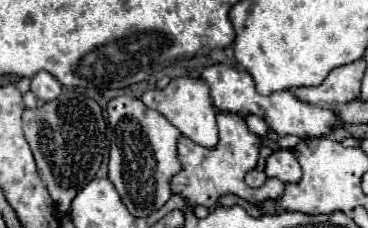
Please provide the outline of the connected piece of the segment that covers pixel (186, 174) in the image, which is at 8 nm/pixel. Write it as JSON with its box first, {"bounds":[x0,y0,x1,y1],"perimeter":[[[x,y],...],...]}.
{"bounds":[172,112,284,208],"perimeter":[[[218,112],[218,144],[214,148],[204,148],[196,142],[192,142],[186,136],[180,136],[178,140],[178,158],[180,158],[180,172],[172,178],[172,194],[180,194],[190,208],[202,204],[206,208],[212,208],[216,200],[222,194],[238,194],[240,198],[258,204],[266,198],[280,198],[284,192],[284,186],[262,186],[262,188],[250,188],[244,182],[246,172],[250,172],[258,162],[258,150],[260,150],[260,138],[252,134],[244,122],[242,116],[230,114],[230,112]]]}

